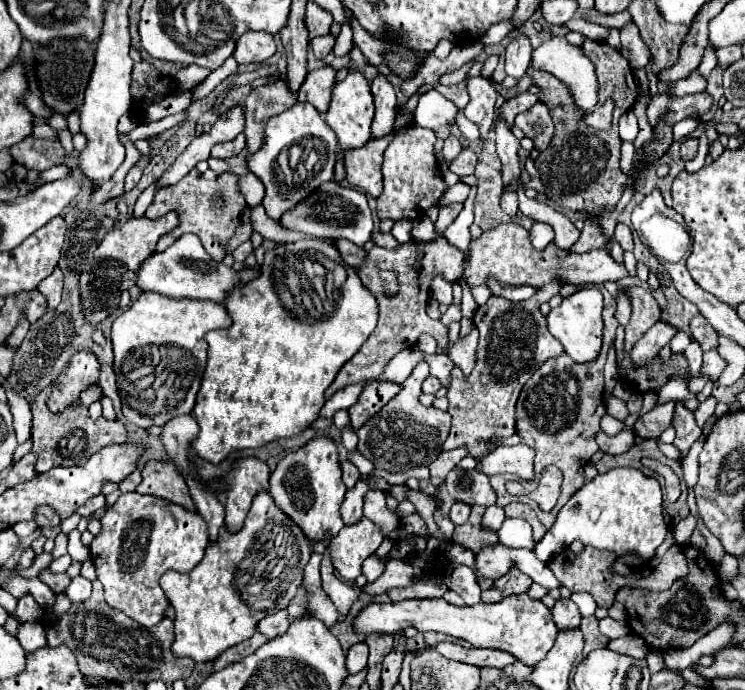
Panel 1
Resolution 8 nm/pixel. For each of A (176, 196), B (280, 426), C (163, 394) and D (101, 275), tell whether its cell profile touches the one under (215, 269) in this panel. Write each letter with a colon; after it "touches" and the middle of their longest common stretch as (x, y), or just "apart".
A: touches (199, 240)
B: touches (231, 293)
C: touches (183, 297)
D: touches (140, 266)

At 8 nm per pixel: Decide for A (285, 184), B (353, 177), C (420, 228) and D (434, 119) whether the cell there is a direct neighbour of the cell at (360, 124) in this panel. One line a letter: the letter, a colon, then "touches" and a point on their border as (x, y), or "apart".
A: touches (331, 130)
B: touches (359, 147)
C: apart
D: apart

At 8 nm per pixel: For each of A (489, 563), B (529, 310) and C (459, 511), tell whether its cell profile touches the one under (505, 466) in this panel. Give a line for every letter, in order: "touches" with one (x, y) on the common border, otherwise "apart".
A: apart
B: touches (488, 454)
C: apart

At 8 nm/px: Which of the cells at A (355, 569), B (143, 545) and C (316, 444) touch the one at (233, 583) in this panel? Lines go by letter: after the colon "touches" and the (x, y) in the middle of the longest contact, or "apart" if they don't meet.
A: apart
B: touches (179, 572)
C: touches (289, 517)

